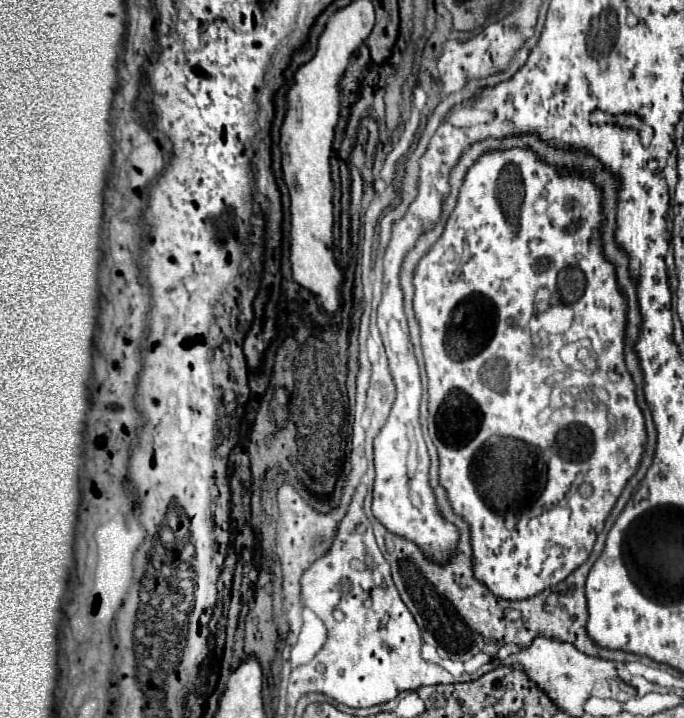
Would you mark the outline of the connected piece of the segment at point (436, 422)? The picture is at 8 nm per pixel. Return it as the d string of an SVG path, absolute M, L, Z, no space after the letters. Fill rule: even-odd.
M513 148L507 152L489 152L489 154L483 154L473 164L473 168L467 172L465 182L459 190L457 208L453 210L453 216L449 216L443 236L431 248L431 252L427 256L423 256L423 260L417 266L417 274L413 278L415 312L419 314L421 324L433 322L431 330L427 330L427 334L423 334L423 338L425 338L423 350L425 350L425 364L427 364L427 376L429 376L429 436L439 450L441 484L449 494L449 500L451 500L455 514L463 516L471 524L477 578L481 578L481 582L485 582L485 586L489 586L489 590L493 594L497 594L499 598L505 598L505 600L531 598L549 586L557 586L557 582L563 582L577 566L581 566L581 562L585 562L589 558L591 548L595 544L595 538L605 524L605 518L609 516L611 508L615 506L627 480L639 468L639 462L643 456L645 422L643 422L643 414L635 402L633 380L631 380L631 376L625 368L625 362L623 362L623 330L625 330L625 314L623 312L627 310L627 302L617 288L617 280L611 276L611 272L613 272L611 264L607 264L607 260L603 258L603 252L599 248L599 230L593 228L593 222L603 222L599 188L593 184L593 180L579 178L575 174L565 174L565 172L541 162L537 158L537 154L529 148ZM559 272L561 272L561 302L569 304L575 310L573 326L563 334L539 332L539 336L541 336L539 354L533 354L529 320L531 320L531 316L539 314L537 304L535 304L535 292L539 288L549 288L551 292L555 292ZM567 344L577 346L577 356L575 356L573 364L565 364L561 358L561 348L565 348ZM599 390L605 390L605 400L603 400L603 396L599 396ZM607 416L613 416L615 422L625 428L625 432L615 432L613 436L609 436ZM521 444L531 444L531 470L529 470L529 450L527 450L529 446L521 446Z

